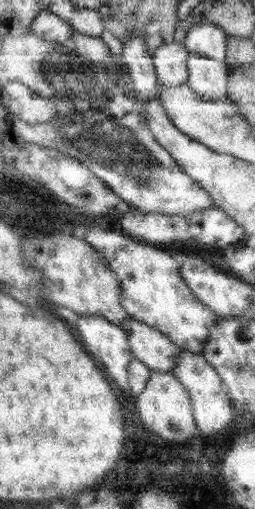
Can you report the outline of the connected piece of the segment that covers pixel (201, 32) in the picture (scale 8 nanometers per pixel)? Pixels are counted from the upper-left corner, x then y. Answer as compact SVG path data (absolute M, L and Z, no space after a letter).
M195 20L183 40L184 48L195 56L225 63L226 35L215 24Z

